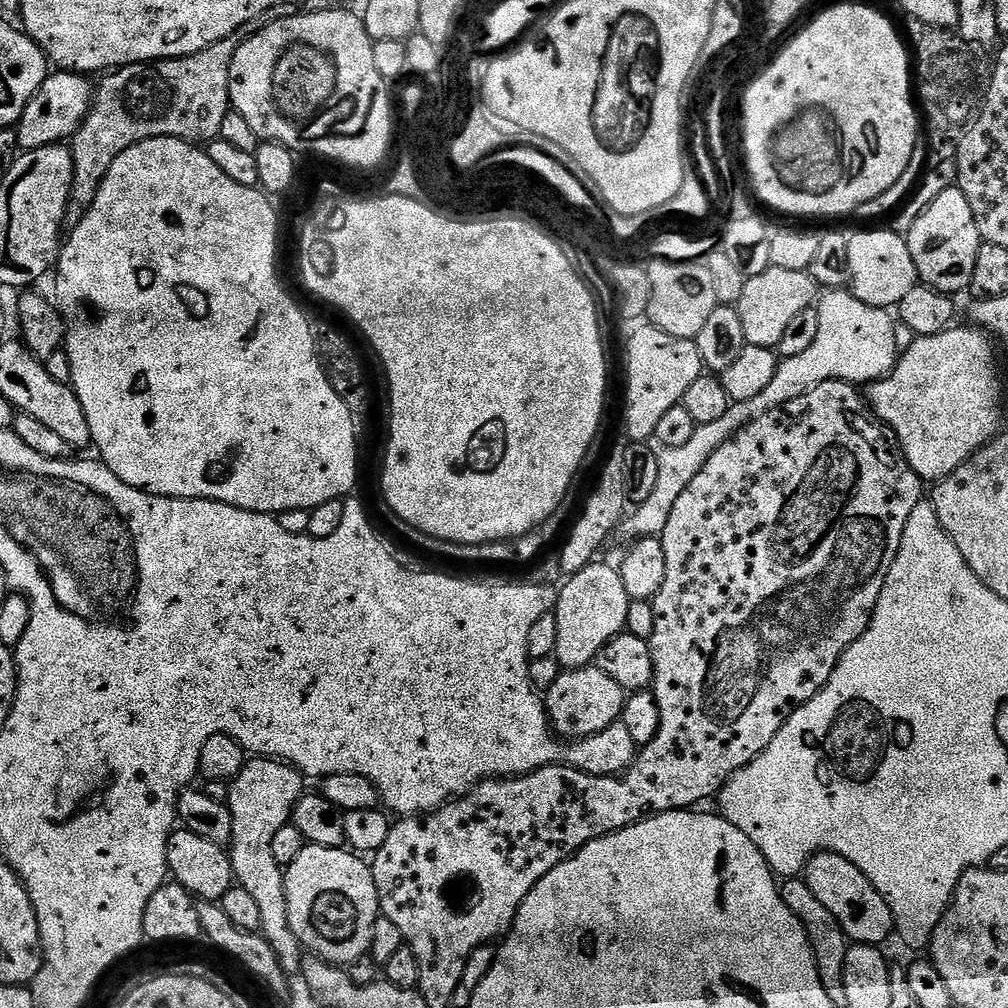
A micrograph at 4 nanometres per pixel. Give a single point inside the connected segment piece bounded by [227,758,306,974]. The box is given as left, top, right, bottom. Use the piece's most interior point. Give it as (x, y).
(261, 798)

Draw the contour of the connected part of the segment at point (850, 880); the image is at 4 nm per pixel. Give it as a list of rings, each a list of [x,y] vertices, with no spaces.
[[[818,852],[810,858],[802,878],[808,883],[810,890],[814,890],[818,902],[822,902],[826,910],[830,910],[834,922],[838,922],[852,944],[880,946],[888,935],[893,935],[894,925],[890,906],[886,906],[886,898],[882,898],[882,894],[878,894],[878,890],[870,886],[870,878],[866,878],[866,874],[862,874],[862,870],[854,866],[854,862],[846,862],[846,858],[833,852]]]

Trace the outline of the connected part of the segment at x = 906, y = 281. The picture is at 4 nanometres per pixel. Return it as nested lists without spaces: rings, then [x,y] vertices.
[[[856,232],[848,236],[850,270],[848,284],[853,296],[866,306],[895,309],[918,286],[914,258],[910,258],[908,241],[896,232]]]

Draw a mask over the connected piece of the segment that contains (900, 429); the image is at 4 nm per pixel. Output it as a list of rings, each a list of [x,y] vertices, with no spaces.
[[[953,326],[937,336],[915,337],[911,341],[913,344],[899,353],[891,372],[881,380],[872,381],[866,388],[871,411],[892,428],[892,435],[900,443],[908,465],[925,482],[939,482],[954,474],[958,466],[966,463],[979,448],[985,448],[1002,428],[1000,376],[996,373],[996,356],[992,353],[993,341],[981,329],[967,327]]]

